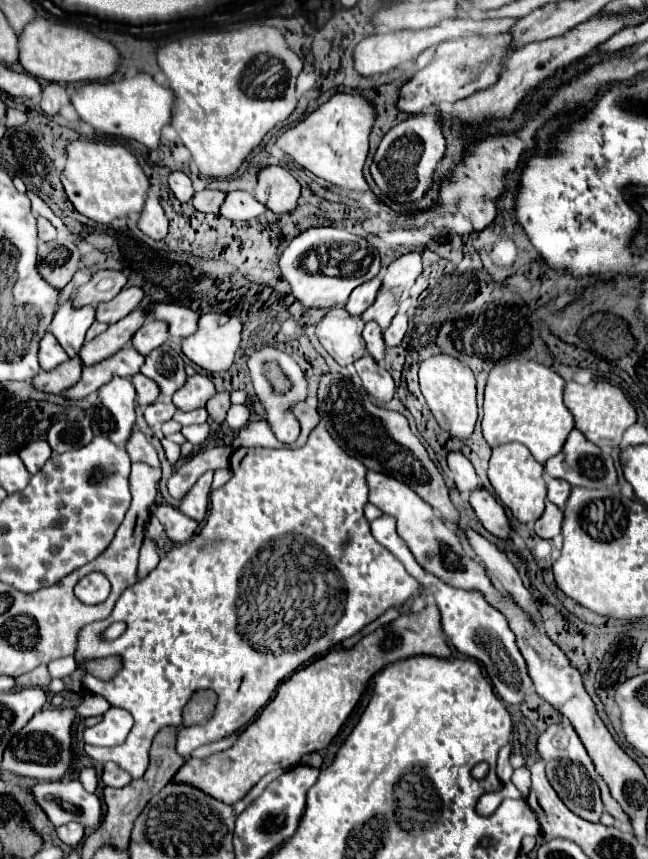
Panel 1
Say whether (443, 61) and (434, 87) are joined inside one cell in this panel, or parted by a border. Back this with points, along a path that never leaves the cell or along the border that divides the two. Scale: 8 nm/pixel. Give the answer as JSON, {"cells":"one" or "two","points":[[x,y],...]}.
{"cells":"one","points":[[433,74]]}

